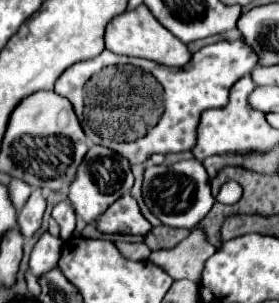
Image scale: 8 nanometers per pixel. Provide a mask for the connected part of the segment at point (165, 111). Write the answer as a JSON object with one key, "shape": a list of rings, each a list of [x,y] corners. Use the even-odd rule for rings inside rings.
{"shape":[[[241,35],[201,47],[193,53],[191,61],[179,69],[147,59],[115,55],[105,49],[97,57],[79,61],[61,73],[55,91],[71,101],[79,123],[93,145],[103,145],[117,151],[117,155],[125,155],[133,167],[145,163],[153,153],[167,155],[193,151],[201,111],[225,107],[233,83],[243,75],[249,75],[257,63],[257,53],[249,49]],[[149,73],[161,83],[163,95],[159,91],[149,93]]]}

